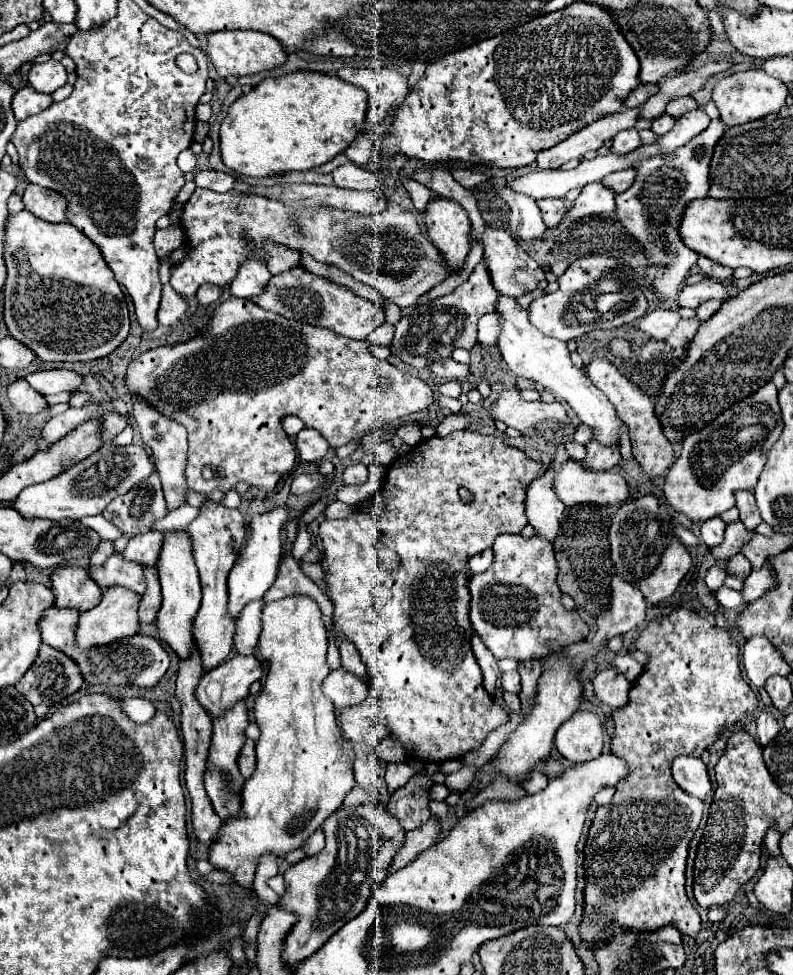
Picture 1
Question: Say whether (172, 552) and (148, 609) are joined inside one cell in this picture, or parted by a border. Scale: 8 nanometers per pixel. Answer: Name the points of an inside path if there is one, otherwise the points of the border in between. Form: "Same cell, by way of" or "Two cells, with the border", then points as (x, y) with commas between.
Two cells, with the border (154, 624), (155, 619), (157, 618), (157, 613), (159, 612), (159, 609), (162, 605), (162, 587), (158, 576), (157, 566)

